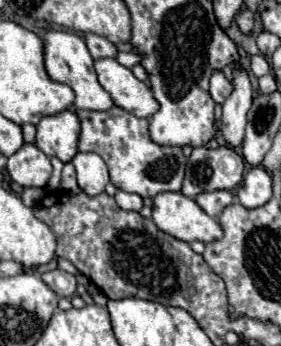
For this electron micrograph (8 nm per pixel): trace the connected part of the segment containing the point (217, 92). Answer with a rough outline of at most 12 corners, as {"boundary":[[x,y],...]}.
{"boundary":[[222,71],[210,79],[210,95],[216,103],[232,93],[230,81]]}

